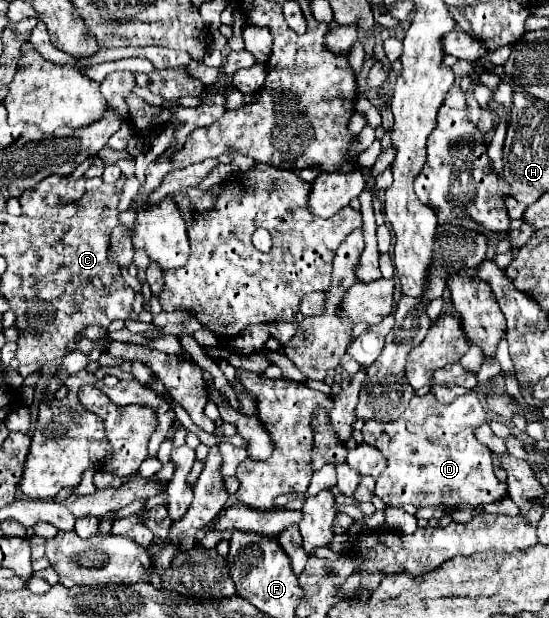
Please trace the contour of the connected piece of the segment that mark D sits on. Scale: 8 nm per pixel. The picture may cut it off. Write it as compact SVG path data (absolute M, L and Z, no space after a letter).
M470 391L454 403L444 405L432 393L412 397L408 409L392 423L366 421L364 441L378 447L388 459L388 467L376 479L376 495L390 507L462 507L496 503L506 493L506 485L494 475L492 451L474 437L474 427L486 421L486 411Z

